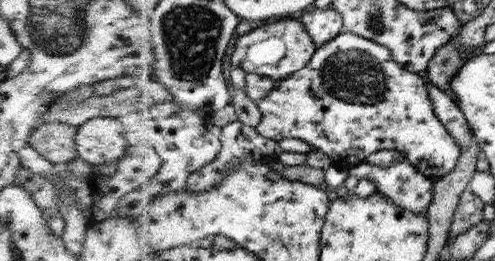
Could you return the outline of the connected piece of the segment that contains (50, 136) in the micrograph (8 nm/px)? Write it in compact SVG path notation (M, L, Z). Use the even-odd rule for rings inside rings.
M66 122L41 123L30 133L29 145L53 165L69 163L78 157L74 140L77 126Z

